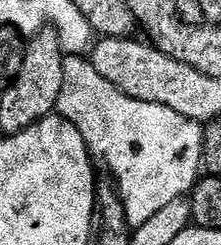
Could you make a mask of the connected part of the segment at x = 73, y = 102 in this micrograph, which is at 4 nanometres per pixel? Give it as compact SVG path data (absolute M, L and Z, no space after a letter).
M66 54L63 57L62 87L56 110L78 129L80 136L84 136L91 155L95 159L102 158L103 164L110 169L115 182L113 185L122 204L122 213L126 215L130 228L144 224L176 197L189 195L199 181L200 171L204 166L203 127L180 116L180 112L172 112L172 108L164 108L164 104L148 104L120 92L115 86L108 84L108 80L104 80L104 76L100 76L85 57L77 54Z

